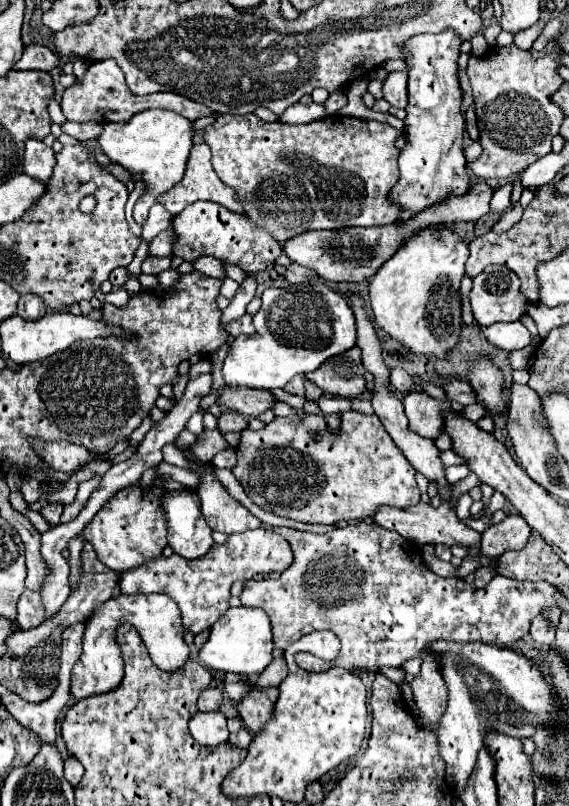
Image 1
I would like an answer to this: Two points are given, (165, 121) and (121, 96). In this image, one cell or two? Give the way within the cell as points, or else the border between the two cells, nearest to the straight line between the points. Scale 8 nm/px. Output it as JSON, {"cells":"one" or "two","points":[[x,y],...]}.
{"cells":"two","points":[[104,125],[111,122],[127,122],[134,115],[138,115],[139,112],[154,109],[178,112],[185,118],[193,121]]}

